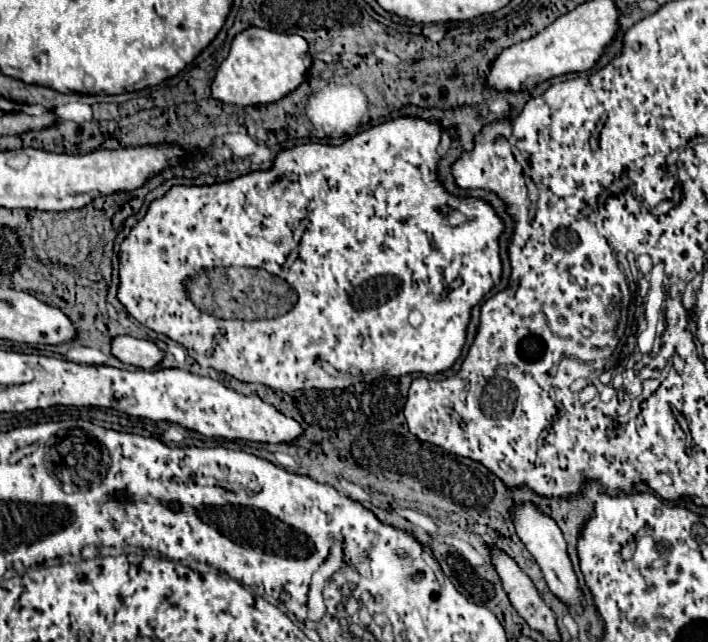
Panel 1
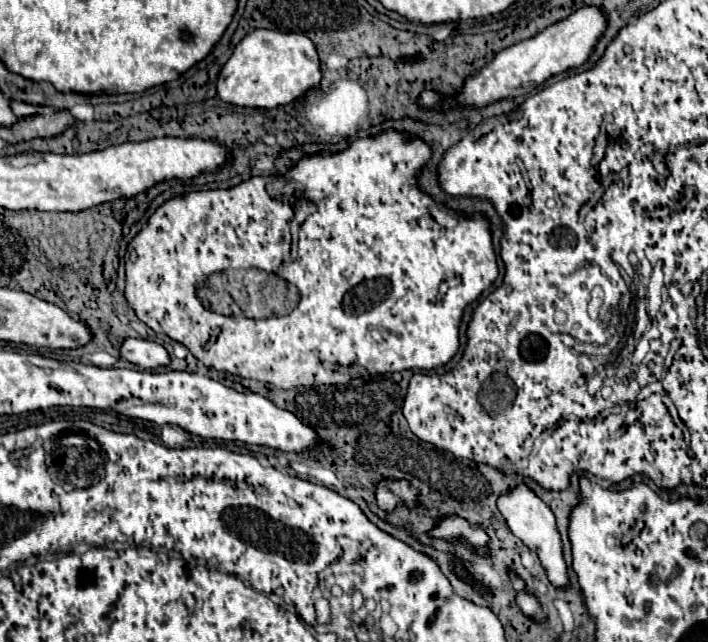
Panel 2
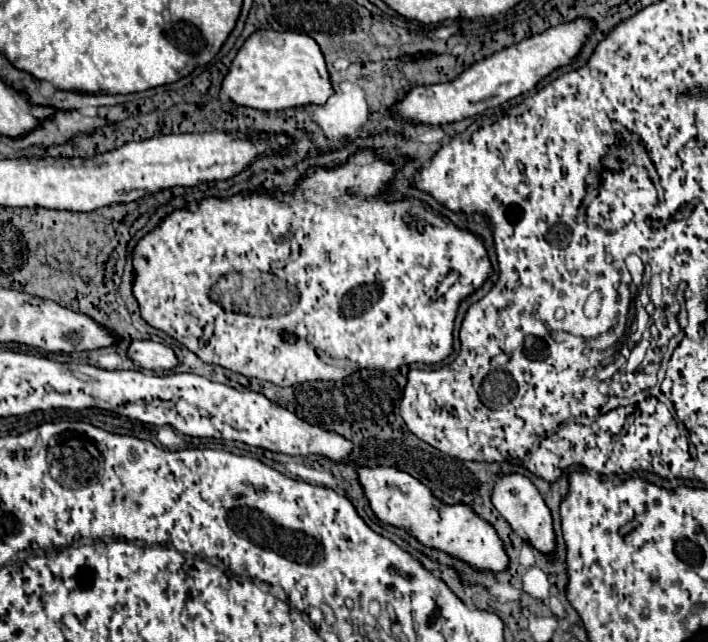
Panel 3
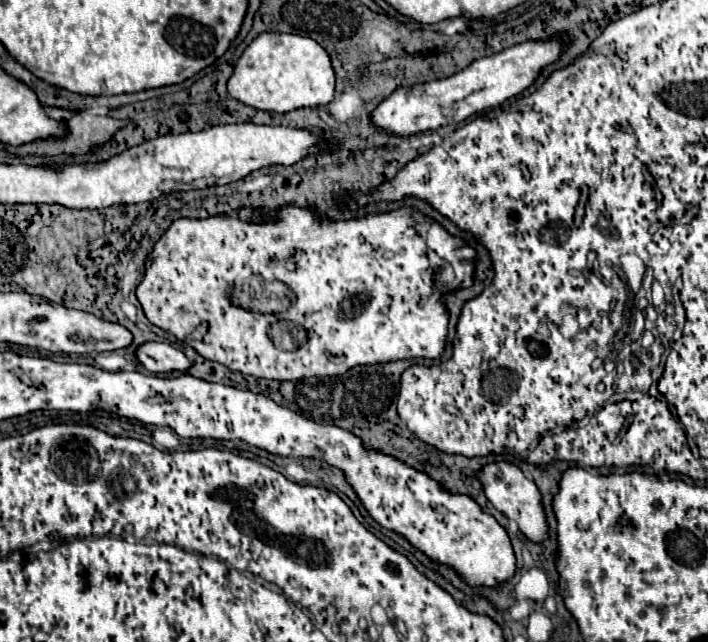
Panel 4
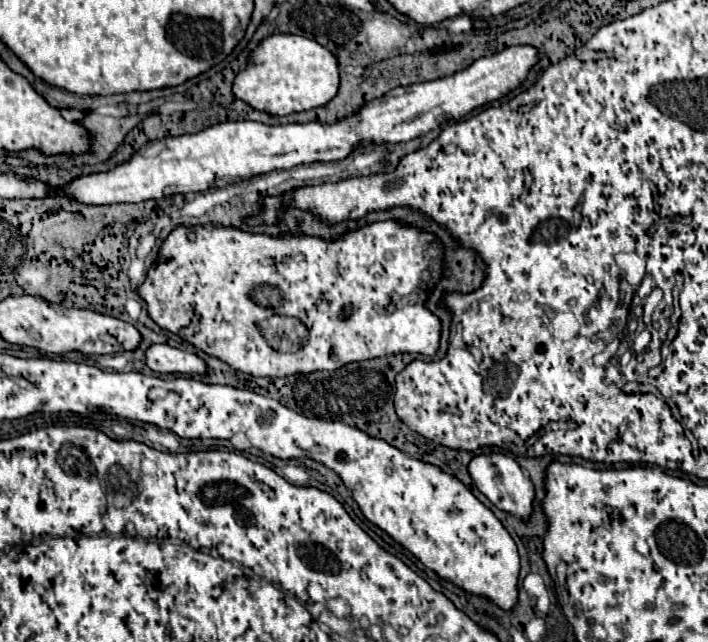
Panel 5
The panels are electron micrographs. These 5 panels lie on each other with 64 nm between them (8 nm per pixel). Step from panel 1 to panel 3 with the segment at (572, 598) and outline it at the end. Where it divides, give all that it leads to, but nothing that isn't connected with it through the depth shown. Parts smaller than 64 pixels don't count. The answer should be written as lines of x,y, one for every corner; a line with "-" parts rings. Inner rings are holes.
508,474
496,480
494,492
492,492
492,504
496,510
506,518
506,522
512,526
512,530
526,540
530,546
534,546
538,552
548,556
550,562
554,562
554,552
556,552
556,534
552,528
552,514
538,494
536,486
522,474

